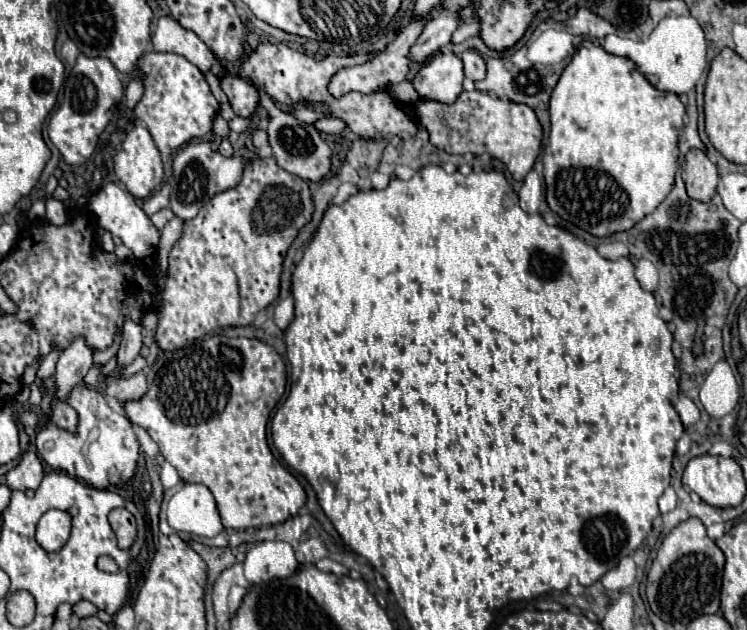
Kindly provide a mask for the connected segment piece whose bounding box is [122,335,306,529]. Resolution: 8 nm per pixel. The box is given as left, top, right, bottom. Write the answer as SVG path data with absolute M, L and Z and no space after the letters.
M212 335L200 341L200 345L194 341L176 349L172 359L168 359L156 373L146 395L138 401L122 403L122 409L132 423L148 431L152 441L160 447L164 459L174 465L186 483L202 483L212 491L226 529L264 527L284 523L306 505L302 485L288 473L286 467L282 467L280 461L272 457L266 441L266 423L278 399L284 395L284 387L286 365L276 349L258 339Z

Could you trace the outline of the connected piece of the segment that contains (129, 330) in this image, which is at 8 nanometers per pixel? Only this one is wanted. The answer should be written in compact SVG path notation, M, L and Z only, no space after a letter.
M124 319L122 343L118 349L118 365L120 367L130 365L140 355L140 347L142 347L142 325L134 319Z

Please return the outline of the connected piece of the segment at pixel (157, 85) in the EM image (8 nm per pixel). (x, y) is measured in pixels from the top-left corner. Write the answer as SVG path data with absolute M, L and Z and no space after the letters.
M148 51L140 59L140 75L144 75L146 91L142 101L136 105L134 115L148 127L166 163L190 139L200 139L212 131L212 123L220 105L210 93L202 71L182 55Z

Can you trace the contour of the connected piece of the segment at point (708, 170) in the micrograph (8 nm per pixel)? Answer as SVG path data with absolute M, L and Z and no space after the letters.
M690 149L686 153L686 163L682 167L682 179L686 183L686 191L692 199L708 203L718 185L718 169L700 149Z

